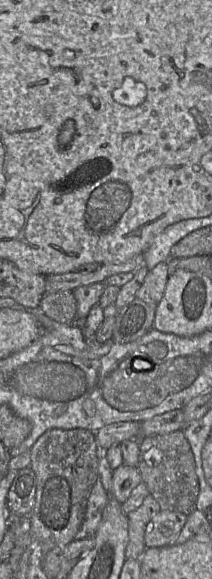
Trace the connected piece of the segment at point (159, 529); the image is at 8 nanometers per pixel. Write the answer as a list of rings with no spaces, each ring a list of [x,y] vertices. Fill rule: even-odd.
[[[160,510],[147,525],[146,547],[173,545],[183,529],[187,517],[183,513]]]

